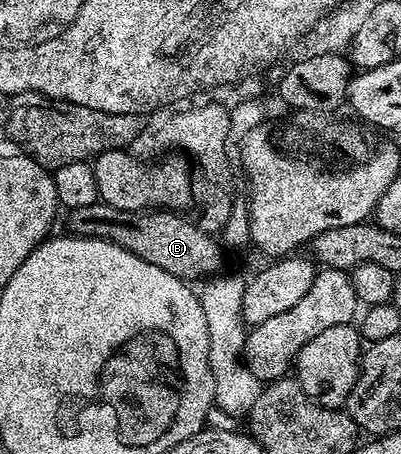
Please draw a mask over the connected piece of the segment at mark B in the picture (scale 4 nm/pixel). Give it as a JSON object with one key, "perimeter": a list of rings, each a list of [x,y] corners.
{"perimeter":[[[97,203],[90,207],[78,207],[71,210],[68,216],[67,232],[73,237],[97,237],[110,243],[118,243],[126,251],[162,267],[180,281],[189,283],[203,282],[217,276],[224,268],[225,250],[221,242],[211,233],[200,229],[195,220],[187,221],[184,215],[176,211],[122,211]]]}

